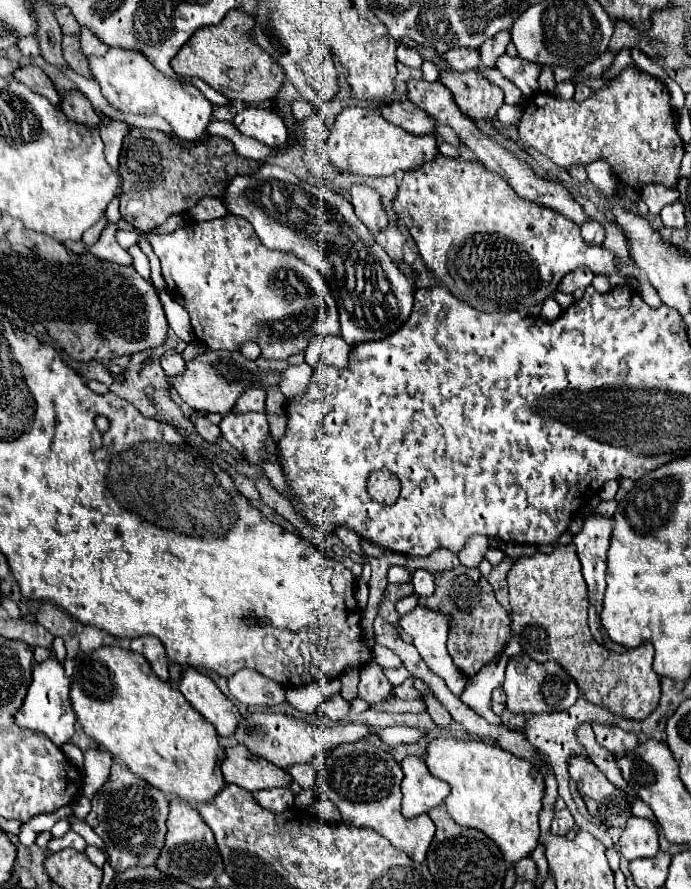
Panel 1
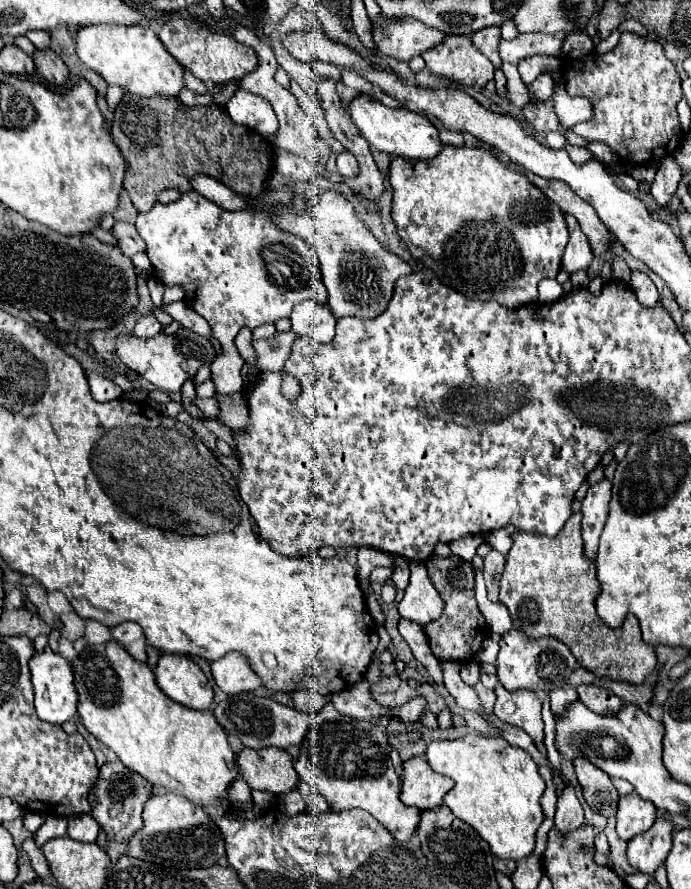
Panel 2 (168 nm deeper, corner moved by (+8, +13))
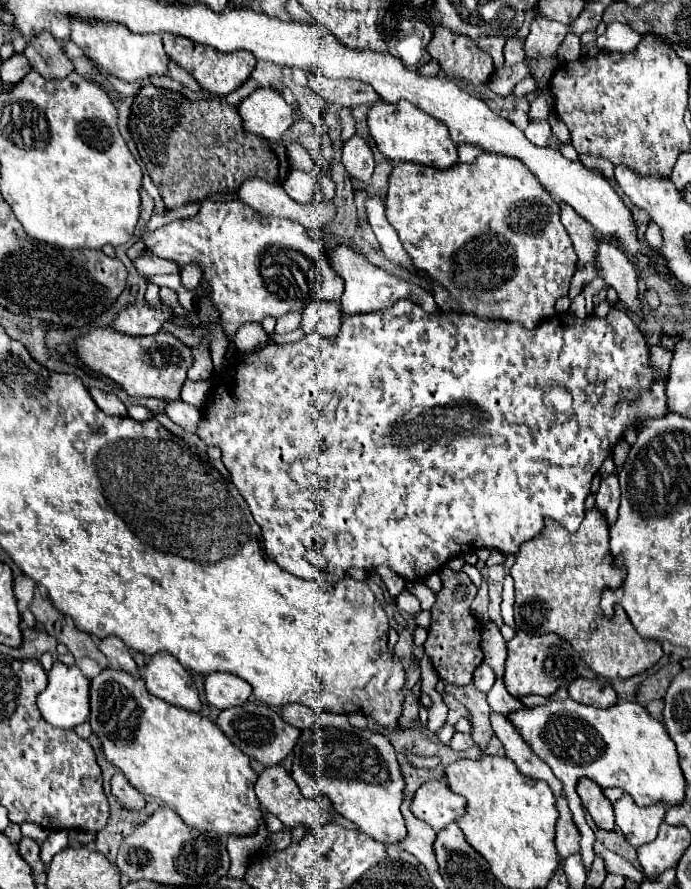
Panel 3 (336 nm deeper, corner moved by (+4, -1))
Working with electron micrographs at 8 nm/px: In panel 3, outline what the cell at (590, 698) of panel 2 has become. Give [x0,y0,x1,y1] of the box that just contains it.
[568,678,618,708]

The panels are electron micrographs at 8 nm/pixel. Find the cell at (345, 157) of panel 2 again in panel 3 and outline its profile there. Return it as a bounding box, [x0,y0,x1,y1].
[342,136,376,184]

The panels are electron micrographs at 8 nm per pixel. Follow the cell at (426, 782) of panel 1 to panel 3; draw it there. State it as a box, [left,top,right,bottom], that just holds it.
[410,780,466,832]

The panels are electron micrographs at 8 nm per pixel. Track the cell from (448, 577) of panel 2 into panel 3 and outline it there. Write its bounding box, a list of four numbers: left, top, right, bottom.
[424,568,482,686]

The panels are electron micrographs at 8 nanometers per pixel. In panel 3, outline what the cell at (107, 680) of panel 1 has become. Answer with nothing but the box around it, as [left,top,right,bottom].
[88,668,262,836]

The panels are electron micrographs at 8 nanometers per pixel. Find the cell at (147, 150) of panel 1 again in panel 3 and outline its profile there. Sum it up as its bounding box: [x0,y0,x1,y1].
[130,84,290,208]

